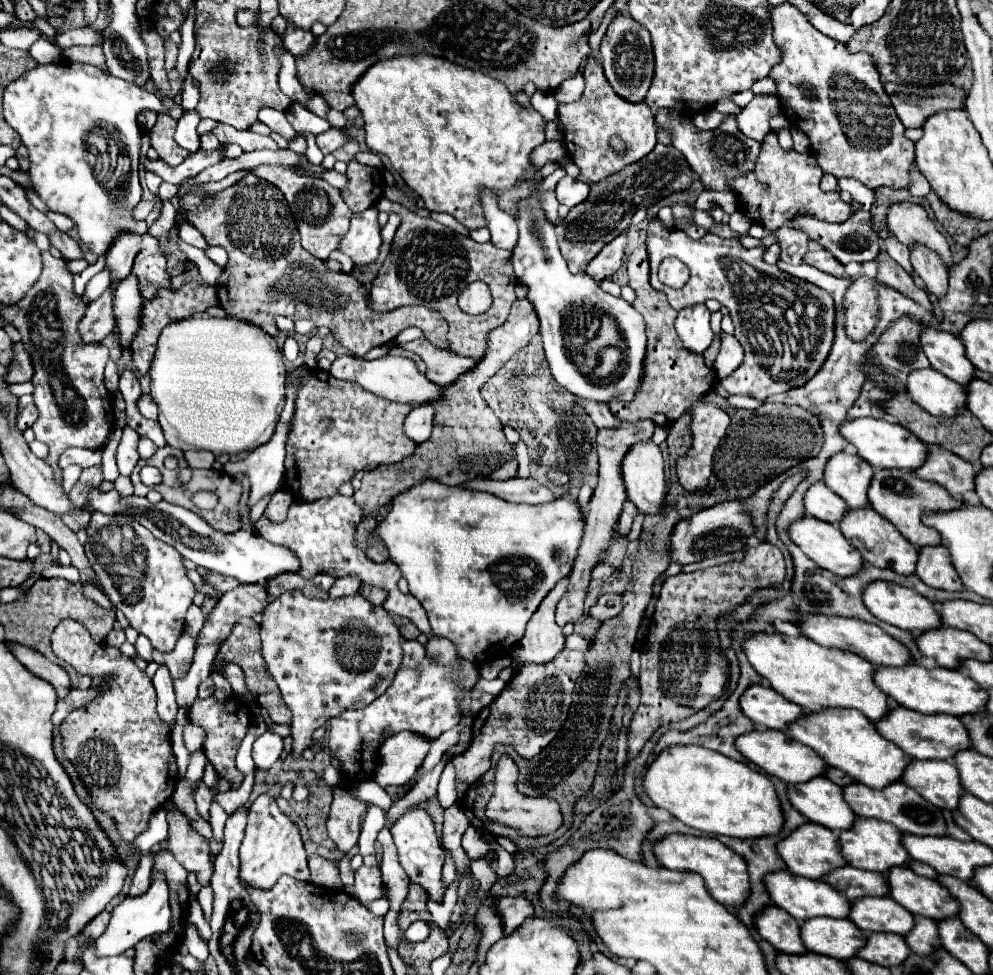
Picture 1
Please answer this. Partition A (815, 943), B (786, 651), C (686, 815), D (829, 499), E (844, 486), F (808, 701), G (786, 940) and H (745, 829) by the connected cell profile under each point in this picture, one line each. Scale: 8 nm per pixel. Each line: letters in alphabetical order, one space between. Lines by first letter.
A
B F
C H
D
E
G

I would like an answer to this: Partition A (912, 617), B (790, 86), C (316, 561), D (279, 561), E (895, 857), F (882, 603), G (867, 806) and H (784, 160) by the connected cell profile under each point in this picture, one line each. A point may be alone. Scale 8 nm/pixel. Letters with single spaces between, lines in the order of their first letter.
A F
B
C
D
E
G
H

